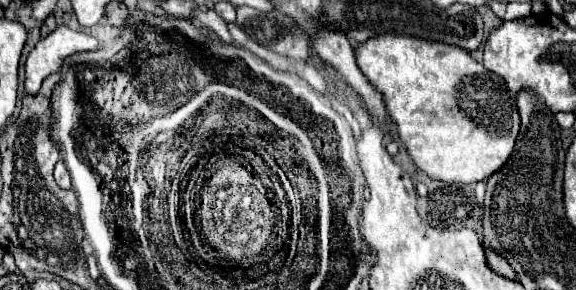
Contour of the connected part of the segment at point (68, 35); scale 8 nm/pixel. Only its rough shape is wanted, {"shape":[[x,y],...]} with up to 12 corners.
{"shape":[[58,26],[26,60],[26,92],[64,58],[96,50],[96,38]]}

